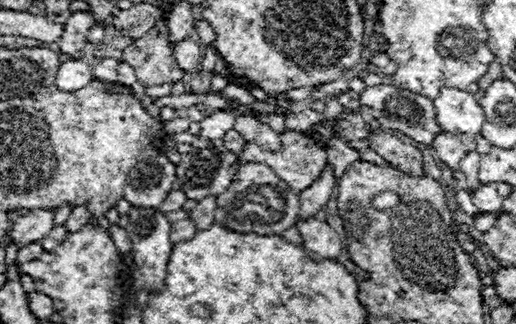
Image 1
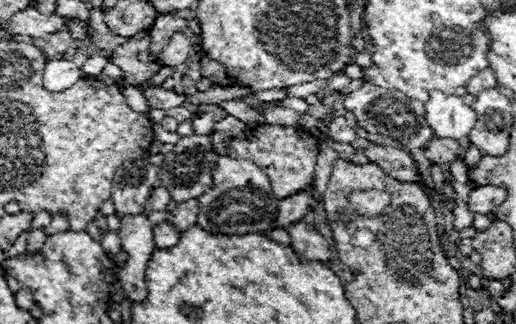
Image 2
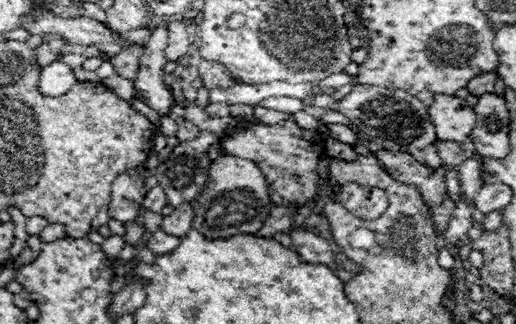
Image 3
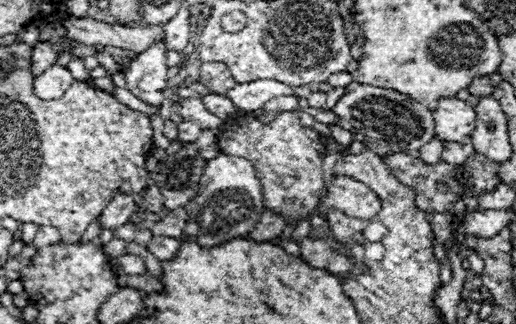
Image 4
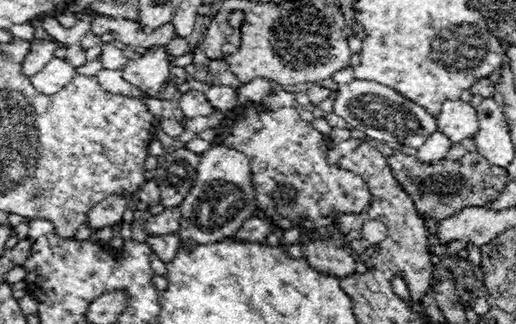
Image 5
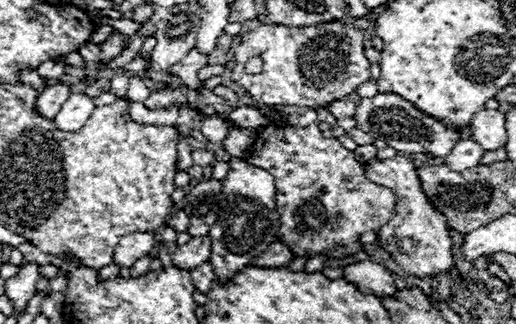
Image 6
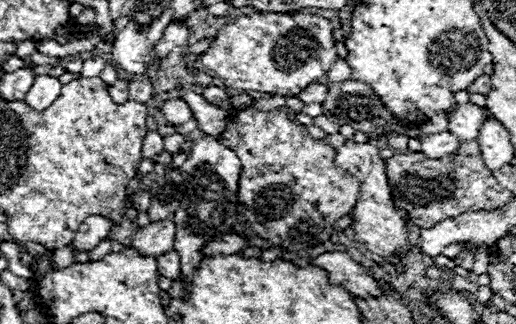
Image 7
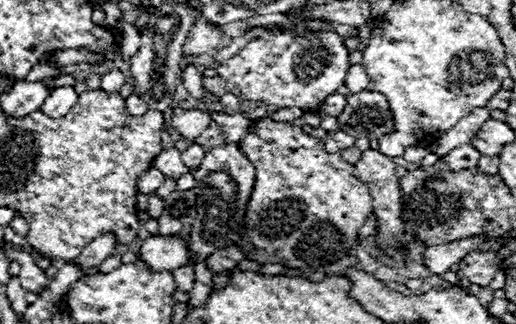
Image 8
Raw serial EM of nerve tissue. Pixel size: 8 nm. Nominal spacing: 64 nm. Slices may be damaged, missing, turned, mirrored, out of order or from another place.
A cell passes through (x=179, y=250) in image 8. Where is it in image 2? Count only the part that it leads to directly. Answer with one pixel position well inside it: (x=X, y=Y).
(x=186, y=215)

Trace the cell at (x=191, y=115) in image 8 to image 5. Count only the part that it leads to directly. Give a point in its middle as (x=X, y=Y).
(x=192, y=104)

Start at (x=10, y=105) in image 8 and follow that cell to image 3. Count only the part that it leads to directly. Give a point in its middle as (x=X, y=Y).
(x=45, y=54)

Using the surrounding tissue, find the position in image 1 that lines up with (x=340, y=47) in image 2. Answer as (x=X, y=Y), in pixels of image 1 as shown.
(x=350, y=46)

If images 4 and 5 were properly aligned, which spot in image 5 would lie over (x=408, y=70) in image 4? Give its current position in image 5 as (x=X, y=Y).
(x=411, y=69)

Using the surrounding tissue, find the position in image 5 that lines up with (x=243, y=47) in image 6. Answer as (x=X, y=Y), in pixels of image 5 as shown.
(x=221, y=25)

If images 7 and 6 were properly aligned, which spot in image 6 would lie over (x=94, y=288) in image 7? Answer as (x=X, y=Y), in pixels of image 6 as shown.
(x=130, y=310)

